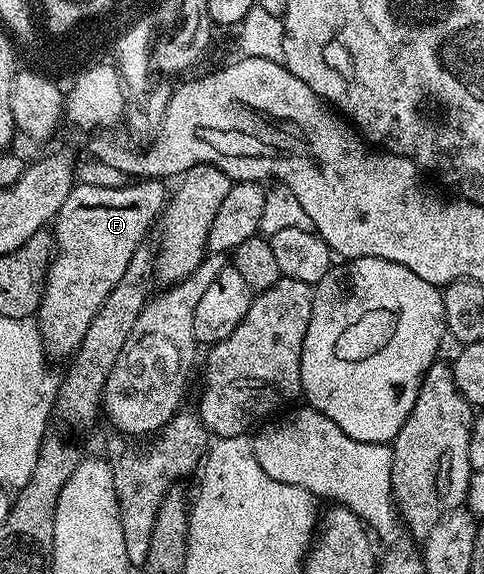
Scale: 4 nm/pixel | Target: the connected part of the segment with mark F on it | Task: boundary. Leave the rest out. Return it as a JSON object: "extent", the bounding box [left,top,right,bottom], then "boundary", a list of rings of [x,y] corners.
{"extent":[38,179,166,358],"boundary":[[[136,179],[124,187],[94,187],[76,183],[58,211],[54,220],[54,252],[48,262],[48,273],[44,277],[44,292],[40,294],[38,324],[44,335],[47,352],[53,358],[71,358],[86,335],[86,327],[98,315],[106,295],[118,287],[118,279],[126,275],[134,251],[145,244],[148,228],[157,224],[166,204],[165,182],[160,179]]]}

